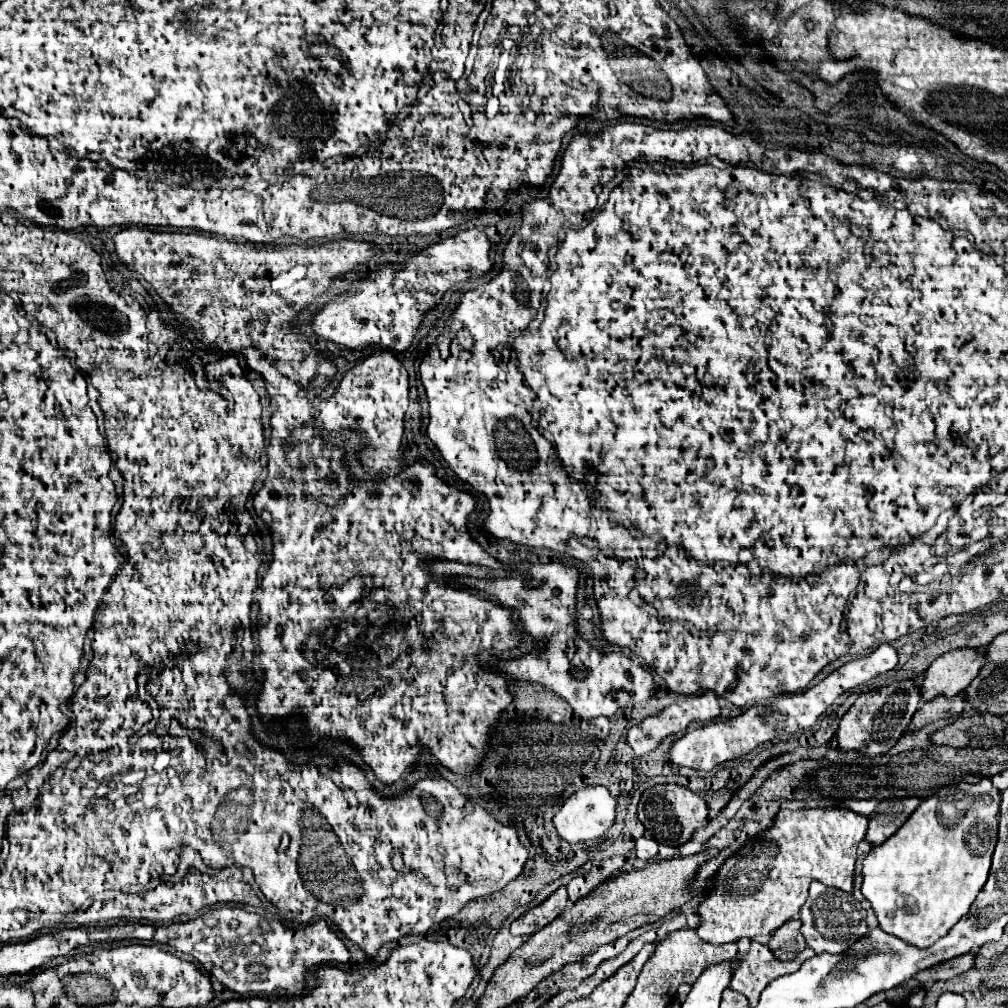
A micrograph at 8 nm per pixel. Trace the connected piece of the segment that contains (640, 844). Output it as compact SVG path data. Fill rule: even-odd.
M639 838L635 844L635 854L639 860L651 860L659 852L659 844L653 842L651 838Z

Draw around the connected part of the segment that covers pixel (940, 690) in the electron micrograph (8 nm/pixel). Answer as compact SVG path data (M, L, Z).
M959 648L947 652L931 662L925 670L923 680L919 680L919 692L925 702L935 700L935 696L957 696L971 684L971 680L979 674L985 656L977 654L971 648Z

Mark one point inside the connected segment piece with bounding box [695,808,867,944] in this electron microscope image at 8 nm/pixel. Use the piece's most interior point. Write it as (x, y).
(765, 884)

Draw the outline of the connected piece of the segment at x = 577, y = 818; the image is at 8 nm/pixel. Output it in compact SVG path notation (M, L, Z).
M585 786L577 790L571 798L567 798L563 808L555 814L553 822L555 822L557 834L567 842L585 842L585 840L601 838L613 826L615 806L617 806L617 800L615 796L609 794L605 786Z

